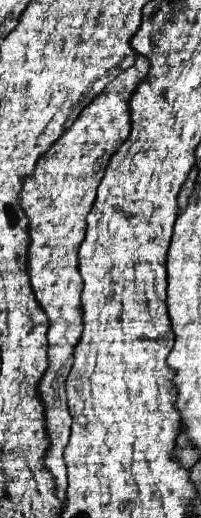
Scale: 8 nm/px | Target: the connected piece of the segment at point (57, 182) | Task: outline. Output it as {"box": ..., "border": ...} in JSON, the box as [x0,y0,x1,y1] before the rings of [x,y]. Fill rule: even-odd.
{"box":[21,56,149,502],"border":[[[143,56],[135,58],[135,64],[121,72],[81,114],[79,118],[73,122],[73,126],[69,130],[63,132],[63,136],[49,148],[49,152],[45,156],[39,158],[35,172],[25,180],[23,188],[21,188],[21,206],[25,208],[25,214],[29,218],[29,234],[31,234],[31,246],[29,246],[29,278],[31,278],[31,286],[33,292],[37,296],[37,302],[43,306],[43,310],[47,312],[51,326],[49,326],[49,368],[45,372],[45,376],[41,378],[39,384],[39,392],[41,392],[41,400],[45,404],[45,418],[47,418],[47,434],[51,440],[49,452],[45,456],[45,464],[49,468],[49,472],[55,476],[57,480],[57,496],[61,498],[61,502],[65,502],[65,490],[67,490],[67,470],[65,470],[65,462],[63,462],[63,450],[69,442],[69,428],[71,428],[71,414],[67,410],[67,396],[65,396],[65,380],[69,376],[69,370],[73,366],[73,350],[81,338],[83,332],[83,310],[81,310],[81,288],[83,288],[83,280],[79,274],[79,264],[77,264],[77,252],[79,252],[79,244],[85,238],[85,228],[87,228],[87,214],[95,202],[97,196],[97,186],[103,178],[105,172],[105,160],[109,162],[109,158],[115,154],[115,150],[127,140],[129,132],[131,132],[131,118],[129,118],[129,98],[133,96],[135,88],[139,86],[139,82],[147,76],[149,72],[149,60]]]}

